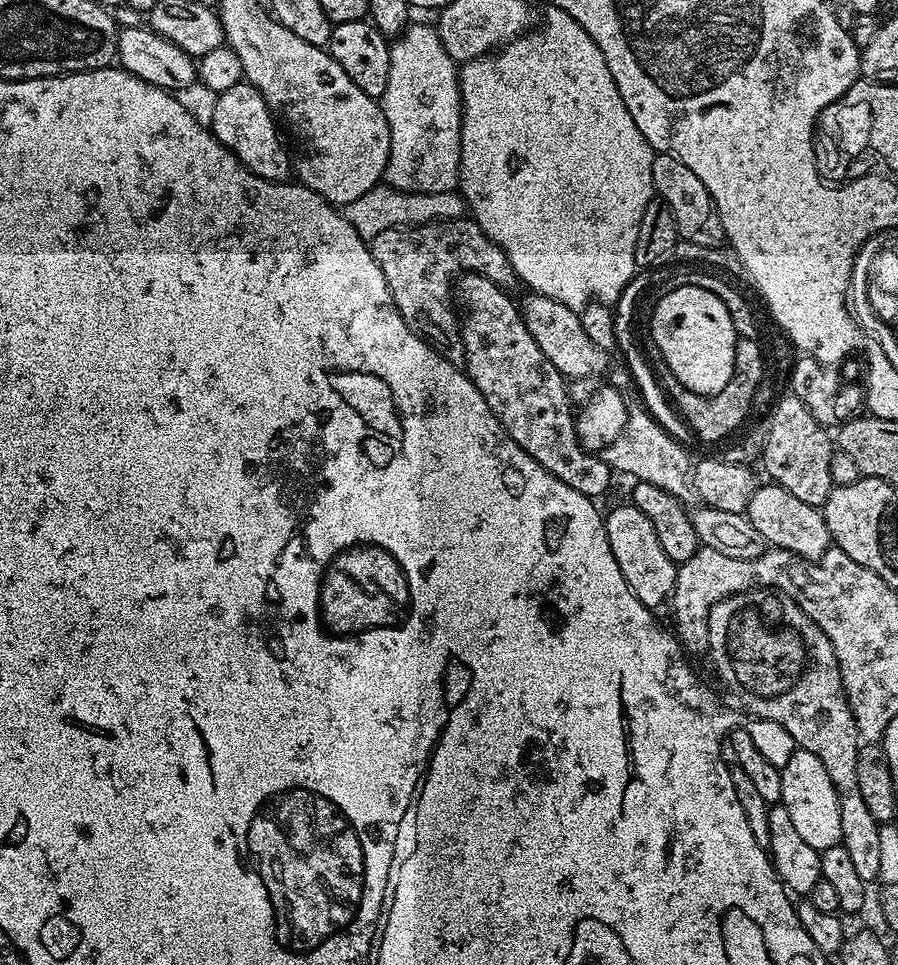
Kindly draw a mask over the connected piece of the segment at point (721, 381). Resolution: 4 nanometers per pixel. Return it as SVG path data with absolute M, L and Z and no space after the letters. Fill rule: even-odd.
M687 284L669 287L667 291L652 308L651 343L686 390L694 390L703 396L718 394L734 374L737 321L724 303L702 286Z

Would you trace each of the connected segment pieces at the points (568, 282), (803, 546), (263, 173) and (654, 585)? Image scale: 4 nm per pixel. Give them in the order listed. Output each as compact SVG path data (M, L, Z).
M548 8L548 9L547 9L547 11L545 11L545 13L546 13L546 14L545 14L545 16L544 16L544 25L542 25L542 26L541 26L541 28L540 28L540 29L538 29L538 28L539 28L539 27L537 27L537 28L536 28L536 29L535 29L535 30L529 30L529 31L527 31L527 32L525 32L525 33L524 33L524 35L522 35L522 36L520 36L520 37L519 37L519 38L517 38L517 39L516 39L516 40L511 40L511 41L510 41L510 43L509 43L509 44L505 44L505 45L504 45L504 47L503 47L503 48L501 48L501 49L499 49L499 51L497 51L497 52L496 52L496 53L495 53L495 54L489 54L489 55L486 55L486 56L480 56L480 57L479 57L479 58L478 58L478 59L476 59L476 60L470 60L470 61L467 61L467 63L465 63L465 64L464 64L464 65L463 65L463 67L461 67L461 68L460 68L460 69L459 69L459 74L460 74L460 101L461 101L461 102L462 102L462 110L461 110L461 112L460 112L460 113L461 113L461 114L462 114L462 138L461 138L461 139L460 139L460 183L459 183L459 185L458 185L458 188L459 188L459 191L460 191L460 192L461 192L461 193L462 193L462 192L463 192L463 191L464 191L464 200L465 200L465 202L466 202L466 203L468 203L468 208L469 208L469 210L470 210L470 211L472 211L472 212L469 212L469 213L470 213L470 216L471 216L471 219L473 219L473 220L475 220L475 221L476 221L476 224L477 224L477 225L478 225L478 226L482 226L482 230L483 230L483 231L484 231L484 232L485 232L485 233L486 233L486 235L488 235L488 237L489 237L489 238L490 238L490 239L491 239L491 240L493 240L493 241L494 241L494 243L495 243L495 244L496 244L496 245L497 245L497 246L498 246L498 247L500 247L500 248L501 248L501 249L502 249L502 250L503 250L503 251L504 251L504 253L505 253L505 254L506 254L506 258L510 258L510 266L511 266L511 267L512 267L512 268L513 268L513 269L514 269L514 271L516 271L516 279L517 279L517 281L519 281L519 283L520 283L520 284L521 284L521 285L522 285L522 284L523 284L523 283L524 283L524 284L525 284L525 286L526 286L526 287L525 287L525 289L528 289L528 290L531 290L531 291L533 291L533 292L540 292L540 293L541 293L541 294L542 294L542 295L543 295L543 296L545 296L545 297L546 297L546 298L554 298L554 302L562 302L562 306L570 306L570 307L571 307L571 308L574 308L574 309L577 309L577 310L579 310L579 309L581 309L581 308L584 308L584 307L585 307L585 306L587 306L587 305L588 305L588 304L606 304L606 305L609 305L609 306L612 306L612 305L615 305L615 303L616 303L616 301L617 301L617 300L618 300L618 299L619 299L619 297L620 297L620 296L621 296L621 294L622 294L622 293L623 293L623 290L624 290L624 287L626 287L626 286L627 286L627 284L628 284L628 283L630 283L630 282L631 282L631 280L632 280L632 277L633 277L633 276L635 276L635 275L636 275L636 273L637 273L637 271L638 271L638 269L637 269L637 267L636 267L636 243L637 243L637 242L638 242L638 226L639 226L639 225L640 225L640 223L641 223L641 222L642 222L642 214L643 214L643 213L644 213L644 211L645 211L645 210L646 210L646 206L647 206L647 205L648 205L648 203L649 203L649 202L650 202L650 201L652 201L652 200L653 200L653 199L654 199L654 193L653 193L653 190L652 190L652 158L653 158L653 155L654 155L654 153L653 153L653 151L652 151L652 148L651 148L651 147L650 147L650 145L648 145L648 143L647 143L647 142L646 142L646 138L642 138L642 130L638 130L638 126L634 126L634 118L630 118L630 110L626 110L626 102L622 102L622 94L618 94L618 86L614 86L614 78L613 78L613 77L612 77L612 75L611 75L611 74L610 74L610 66L606 66L606 58L602 58L602 50L598 50L598 46L597 46L597 45L596 45L596 43L595 43L595 42L594 42L594 38L590 38L590 34L586 34L586 30L582 30L582 26L581 26L581 25L580 25L580 24L579 24L579 23L578 23L578 22L574 22L574 18L570 18L570 14L566 14L566 10L558 10L558 9L557 9L557 8Z
M775 482L761 483L756 493L750 498L746 513L754 529L762 534L768 546L785 548L807 560L819 560L830 547L828 527L824 521L824 513L819 508L794 498L790 490L786 490Z
M241 82L219 93L215 100L210 130L216 135L218 142L222 142L222 146L233 152L254 174L258 174L258 178L275 184L285 183L293 175L294 160L290 152L288 156L283 142L280 141L281 129L278 121L268 109L262 94L258 94L252 84Z
M624 502L606 512L604 525L606 538L610 538L610 554L614 554L614 562L618 562L618 570L622 570L622 578L626 578L626 586L630 586L634 598L653 610L659 609L659 604L667 605L676 585L678 566L662 550L650 518L631 502Z

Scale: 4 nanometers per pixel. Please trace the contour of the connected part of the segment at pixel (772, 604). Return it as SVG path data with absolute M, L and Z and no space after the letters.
M751 588L748 592L739 592L730 598L722 598L713 606L708 615L708 652L711 655L724 656L724 660L728 663L728 668L732 671L732 676L757 700L756 712L760 716L765 716L768 720L773 720L780 728L788 731L788 736L793 740L796 748L805 748L811 754L816 754L818 759L824 766L830 776L830 781L834 784L834 790L837 791L838 806L841 808L842 836L840 843L843 844L846 851L850 854L850 862L854 866L854 871L858 873L858 878L862 878L866 882L875 881L879 877L880 871L880 833L879 822L874 818L874 814L870 814L870 809L866 806L866 801L862 798L862 793L858 791L858 750L861 746L860 732L856 729L854 722L854 714L848 709L848 699L846 698L846 690L842 686L842 674L838 666L838 658L834 654L834 646L830 646L830 638L826 638L826 634L822 634L822 630L814 621L806 615L800 607L791 600L789 596L770 588Z

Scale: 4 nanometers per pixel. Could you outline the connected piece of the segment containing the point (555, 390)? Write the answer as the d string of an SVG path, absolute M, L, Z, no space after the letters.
M465 272L455 281L454 296L458 304L460 299L462 309L462 367L474 386L478 386L478 394L486 398L486 406L490 406L506 434L534 462L554 474L554 478L566 482L566 486L574 486L578 494L599 498L611 486L614 473L599 455L585 452L579 444L566 378L538 350L538 342L530 338L517 301L515 304L508 295L499 284L478 272Z

